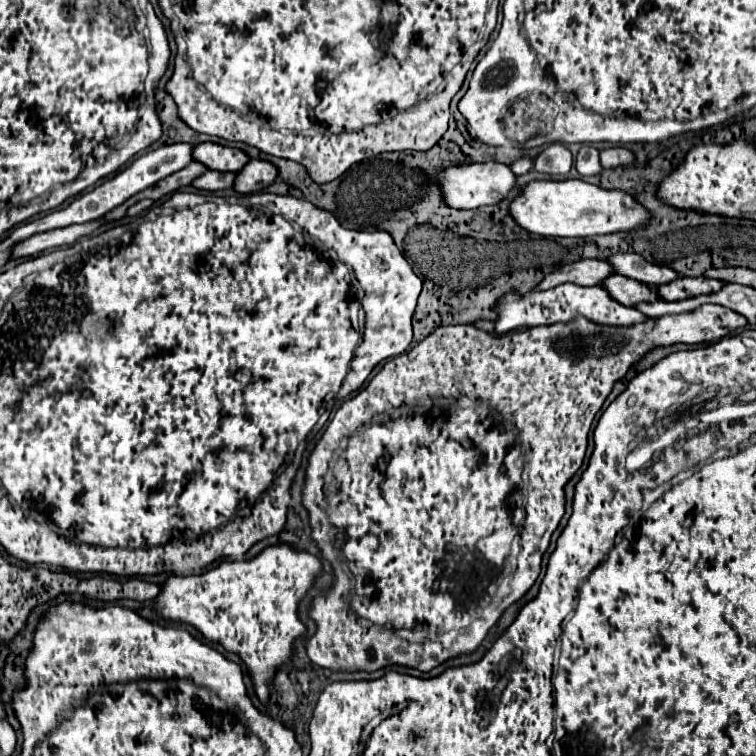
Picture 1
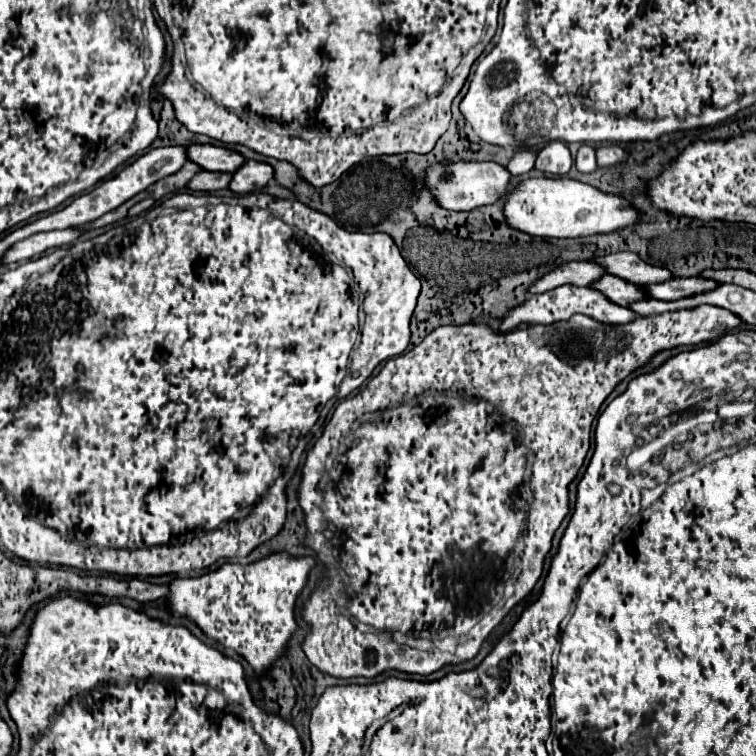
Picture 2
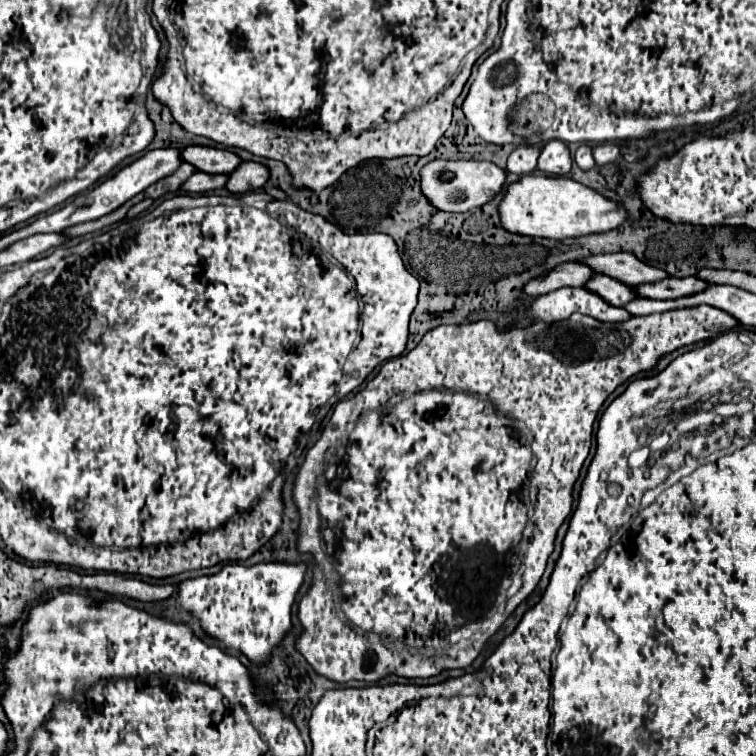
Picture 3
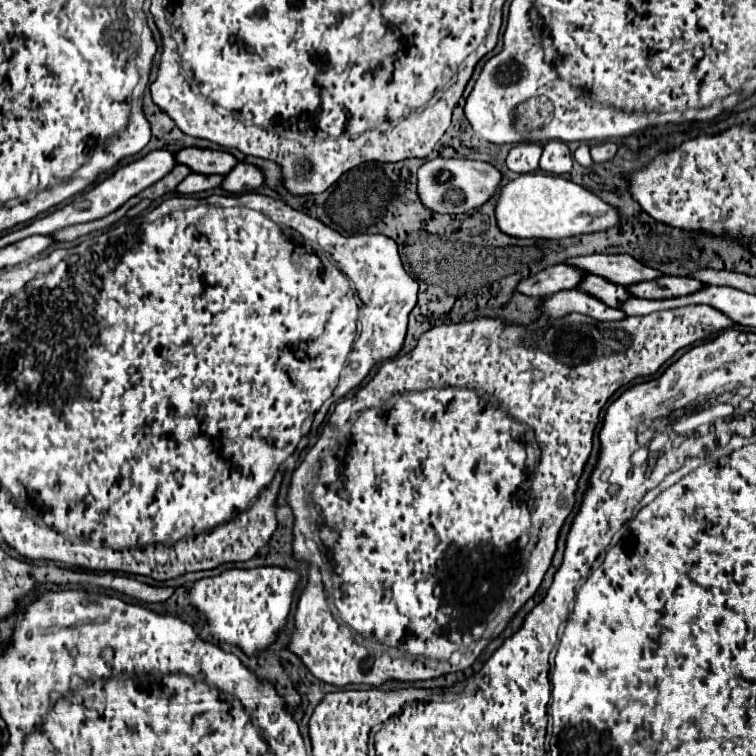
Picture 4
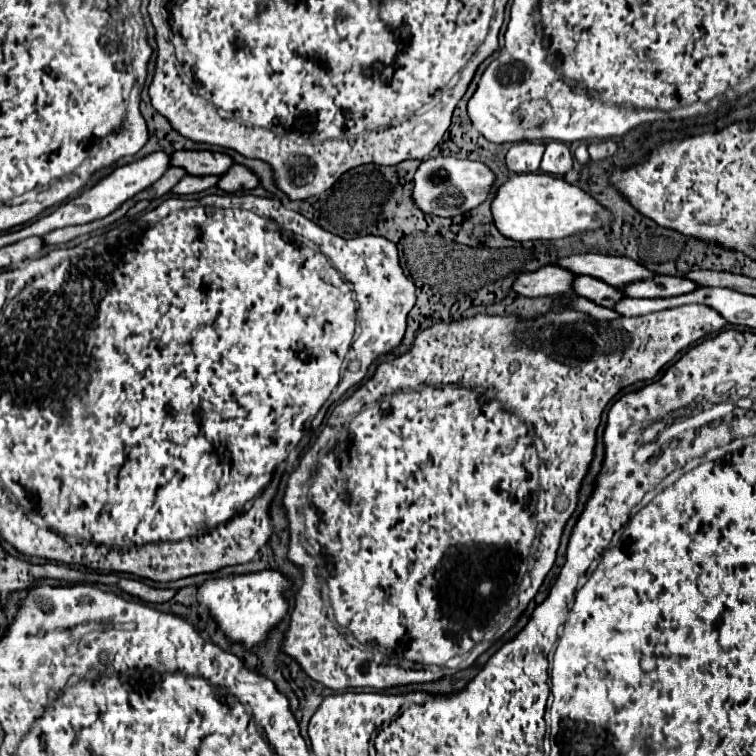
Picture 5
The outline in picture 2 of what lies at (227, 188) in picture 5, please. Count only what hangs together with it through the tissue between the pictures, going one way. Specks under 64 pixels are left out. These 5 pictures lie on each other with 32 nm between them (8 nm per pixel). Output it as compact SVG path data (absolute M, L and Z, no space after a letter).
M248 160L242 164L242 168L238 168L238 172L232 174L228 188L236 194L250 194L264 188L268 180L272 180L272 176L274 176L274 170L268 164Z

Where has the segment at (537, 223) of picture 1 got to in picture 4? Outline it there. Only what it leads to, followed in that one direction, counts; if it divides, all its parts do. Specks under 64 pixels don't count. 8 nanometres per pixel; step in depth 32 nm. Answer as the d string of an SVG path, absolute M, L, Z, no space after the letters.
M520 174L500 188L494 204L498 228L514 238L544 238L558 240L598 230L608 230L618 222L618 212L604 204L596 194L578 184L548 174Z

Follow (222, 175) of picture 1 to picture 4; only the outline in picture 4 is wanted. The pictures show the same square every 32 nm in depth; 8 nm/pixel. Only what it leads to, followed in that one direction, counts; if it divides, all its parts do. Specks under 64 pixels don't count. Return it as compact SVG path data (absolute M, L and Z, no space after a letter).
M190 174L186 176L186 180L182 180L182 184L178 184L178 194L196 194L196 192L204 192L204 190L212 190L218 188L222 182L222 176L206 176L206 174Z

